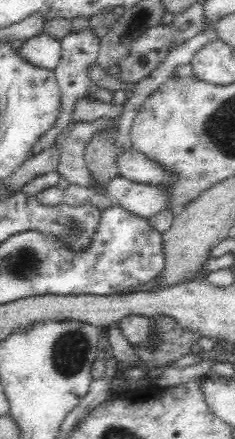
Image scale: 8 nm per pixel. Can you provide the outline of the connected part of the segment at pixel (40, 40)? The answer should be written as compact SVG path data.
M42 32L25 40L18 54L38 67L53 70L60 63L61 47L61 39Z

